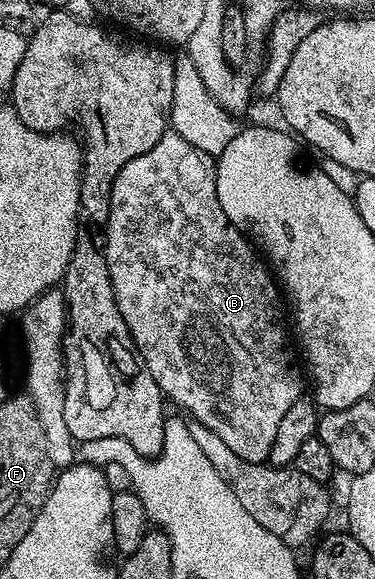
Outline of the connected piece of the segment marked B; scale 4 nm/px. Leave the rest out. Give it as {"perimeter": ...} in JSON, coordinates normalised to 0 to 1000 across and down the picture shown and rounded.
{"perimeter":[[[445,225],[435,238],[424,238],[424,245],[403,252],[403,259],[371,266],[371,273],[349,273],[349,280],[339,280],[328,294],[317,294],[296,321],[291,383],[280,390],[277,404],[285,466],[296,473],[296,494],[307,501],[317,542],[328,542],[328,556],[339,556],[344,582],[360,591],[392,639],[403,639],[403,653],[413,653],[413,660],[427,667],[432,686],[451,689],[453,684],[477,703],[507,712],[501,717],[512,724],[528,725],[552,743],[584,750],[605,777],[627,777],[637,791],[683,801],[715,796],[717,779],[733,763],[733,750],[744,743],[755,715],[776,708],[784,694],[805,689],[803,649],[781,630],[781,608],[771,603],[771,587],[760,582],[760,560],[749,554],[755,518],[744,509],[744,492],[709,451],[688,440],[653,402],[613,387],[605,370],[595,370],[595,356],[584,356],[576,275],[509,252],[509,245],[499,245],[499,238],[488,238],[477,230]]]}

